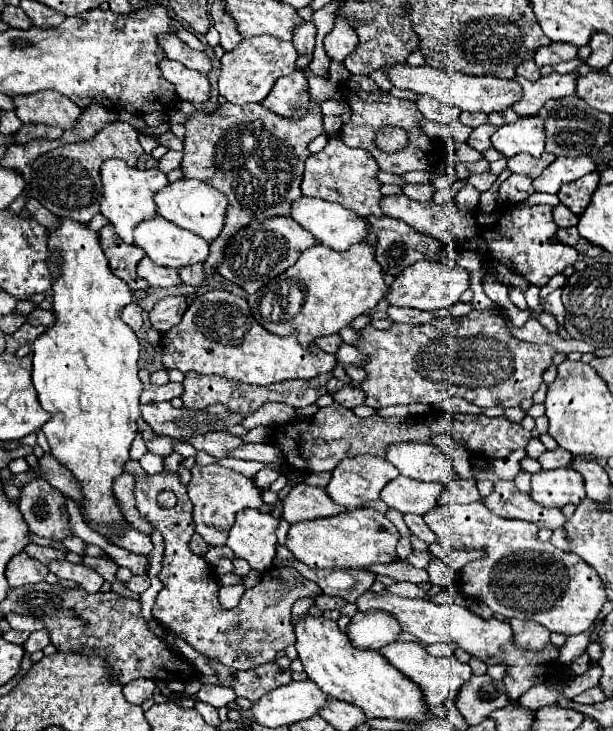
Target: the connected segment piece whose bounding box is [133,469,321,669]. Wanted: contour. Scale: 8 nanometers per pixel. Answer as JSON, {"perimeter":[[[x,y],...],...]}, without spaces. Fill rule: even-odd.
{"perimeter":[[[163,469],[155,475],[135,477],[133,493],[141,517],[163,535],[165,545],[165,555],[161,561],[163,569],[157,575],[163,589],[153,607],[155,619],[159,619],[171,633],[187,641],[201,655],[233,669],[251,669],[271,663],[275,661],[277,653],[295,643],[291,607],[301,597],[321,595],[317,583],[307,581],[293,567],[273,567],[271,575],[261,575],[261,581],[243,593],[235,609],[223,609],[217,597],[219,581],[211,573],[211,565],[201,555],[195,555],[189,547],[189,539],[195,533],[191,517],[193,507],[187,497],[187,487],[181,483],[179,475]],[[165,489],[173,489],[179,499],[173,509],[163,509],[157,505],[157,495]]]}

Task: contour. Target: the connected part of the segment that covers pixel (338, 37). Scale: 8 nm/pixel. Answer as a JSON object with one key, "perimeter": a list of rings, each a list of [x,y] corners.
{"perimeter":[[[343,17],[335,19],[335,27],[331,33],[325,35],[323,39],[323,45],[325,45],[325,53],[329,55],[331,61],[337,61],[337,63],[343,63],[345,57],[349,53],[353,53],[353,49],[357,47],[359,39],[357,35],[353,33],[353,29],[345,23]]]}

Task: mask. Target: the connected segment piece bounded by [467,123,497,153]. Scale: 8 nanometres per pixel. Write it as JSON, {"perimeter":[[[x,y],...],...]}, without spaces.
{"perimeter":[[[485,123],[485,125],[481,125],[481,127],[477,127],[477,129],[473,129],[473,133],[471,133],[471,137],[469,137],[469,145],[473,147],[473,149],[477,149],[477,151],[487,151],[487,149],[491,149],[491,135],[497,131],[497,127],[495,125],[491,125],[491,123]]]}

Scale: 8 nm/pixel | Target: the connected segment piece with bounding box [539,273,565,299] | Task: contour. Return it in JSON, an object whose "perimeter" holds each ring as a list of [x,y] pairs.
{"perimeter":[[[559,273],[559,275],[555,275],[555,277],[551,277],[551,281],[545,285],[545,289],[541,289],[541,299],[545,299],[549,293],[553,293],[555,289],[559,289],[559,287],[563,287],[565,285],[565,275],[563,273]]]}

